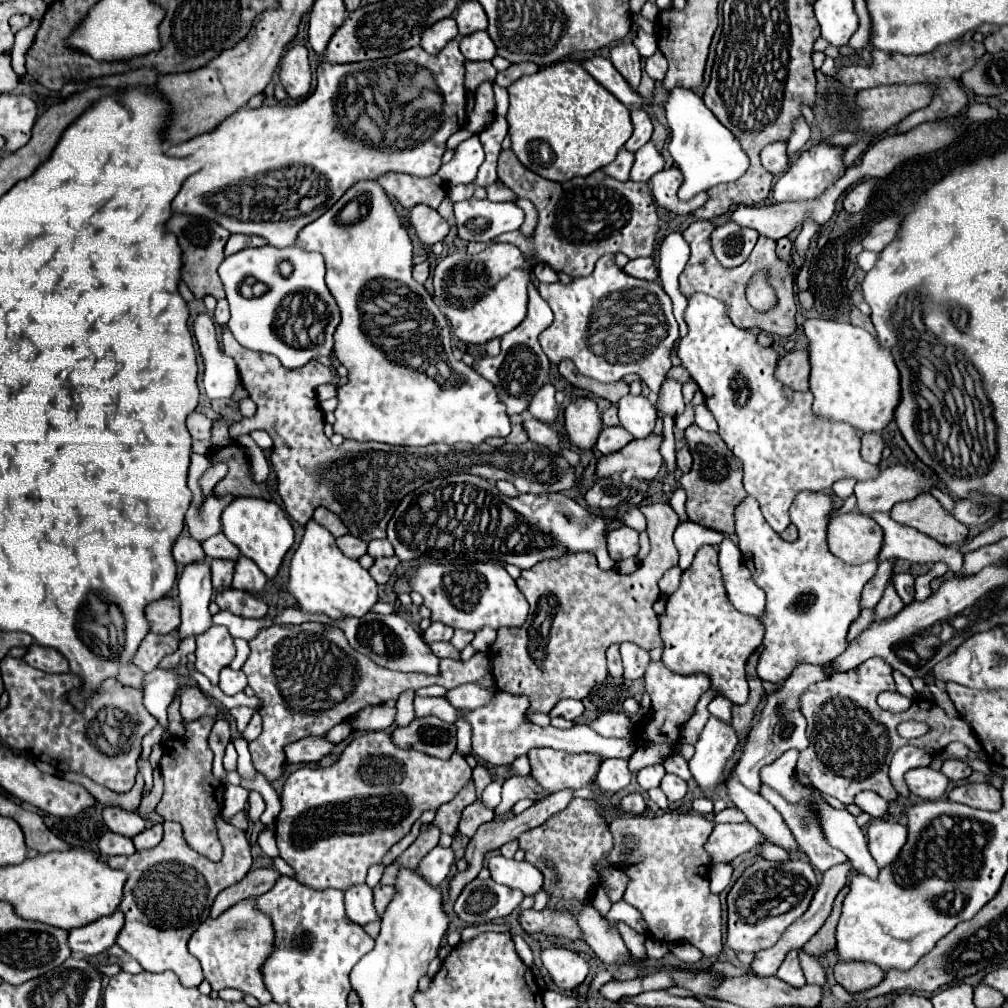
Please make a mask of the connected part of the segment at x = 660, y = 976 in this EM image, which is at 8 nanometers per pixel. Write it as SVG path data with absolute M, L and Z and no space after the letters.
M653 972L643 976L643 990L665 990L673 986L673 980L667 972Z

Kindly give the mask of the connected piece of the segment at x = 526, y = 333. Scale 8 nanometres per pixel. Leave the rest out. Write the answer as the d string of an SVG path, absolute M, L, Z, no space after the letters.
M529 284L529 310L525 320L509 332L509 336L501 338L501 354L491 358L491 356L481 356L477 360L477 366L473 366L483 378L487 378L495 390L499 400L507 406L507 414L523 414L529 408L529 400L533 398L533 392L541 390L549 382L549 358L543 354L537 336L541 334L543 328L547 328L553 322L553 312L547 306L547 302L539 296L537 288Z

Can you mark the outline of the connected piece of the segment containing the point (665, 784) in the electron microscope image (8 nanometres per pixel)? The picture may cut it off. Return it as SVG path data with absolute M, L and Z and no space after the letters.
M665 774L663 780L661 780L661 784L659 784L659 788L665 792L665 796L667 796L669 802L677 802L677 800L681 800L685 796L687 782L681 780L675 774Z

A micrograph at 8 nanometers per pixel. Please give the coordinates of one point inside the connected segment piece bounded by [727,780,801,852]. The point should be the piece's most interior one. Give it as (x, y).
(759, 812)

